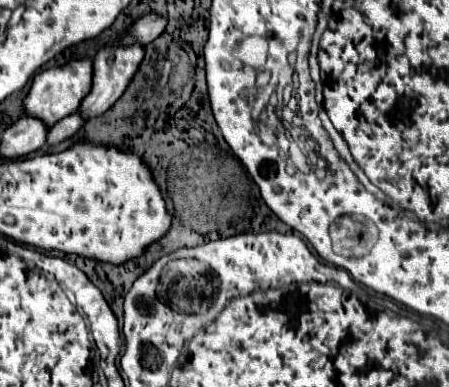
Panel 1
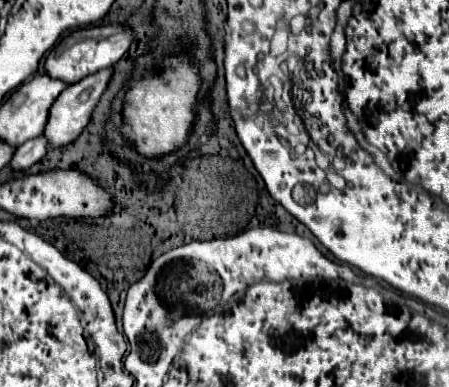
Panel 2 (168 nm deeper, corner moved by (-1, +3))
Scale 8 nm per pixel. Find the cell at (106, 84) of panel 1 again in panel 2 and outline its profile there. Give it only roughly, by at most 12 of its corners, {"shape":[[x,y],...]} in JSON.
{"shape":[[114,68],[70,84],[50,108],[54,148],[82,134]]}

